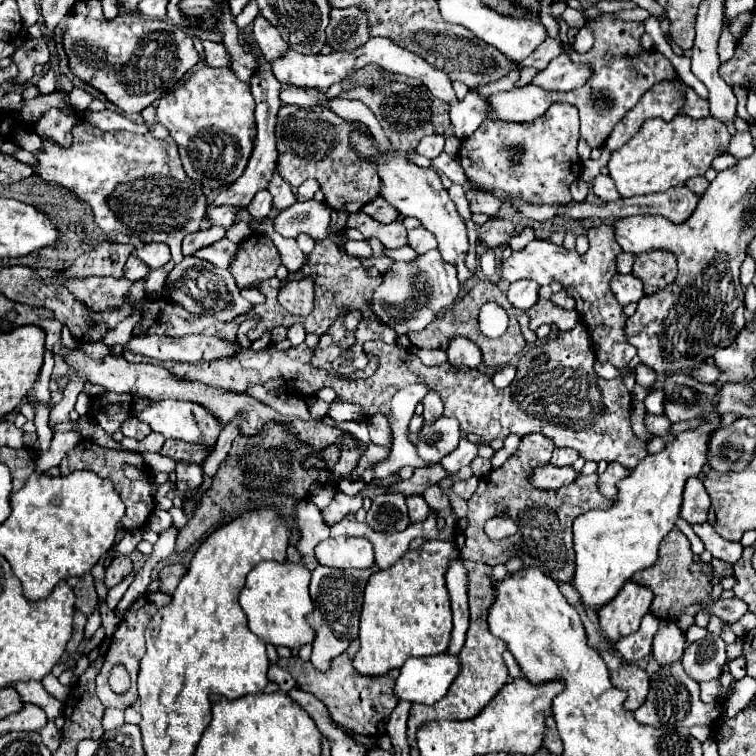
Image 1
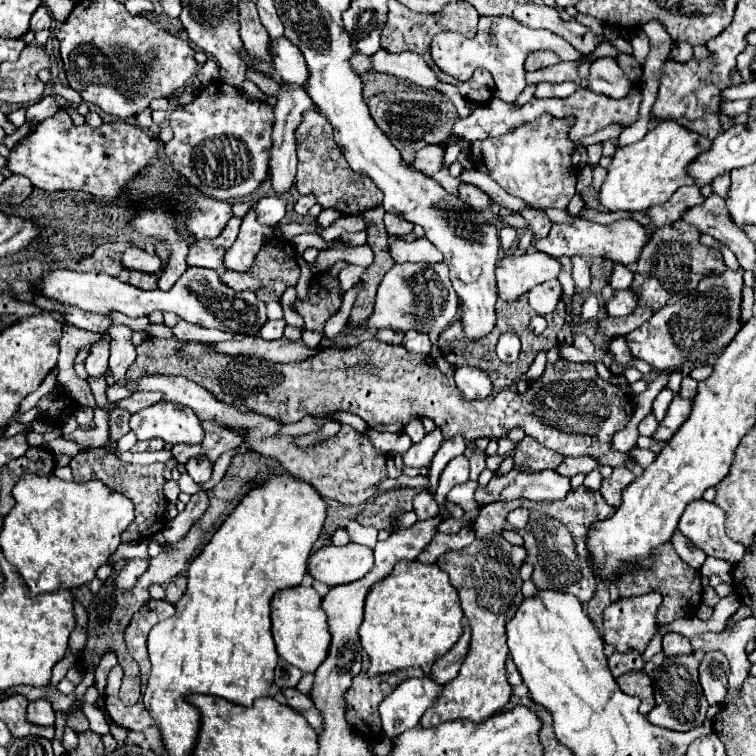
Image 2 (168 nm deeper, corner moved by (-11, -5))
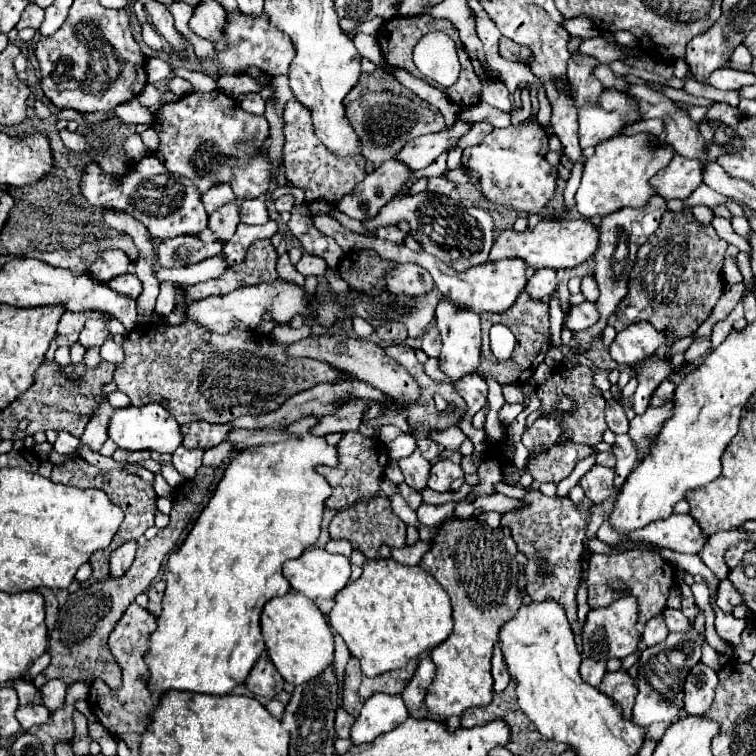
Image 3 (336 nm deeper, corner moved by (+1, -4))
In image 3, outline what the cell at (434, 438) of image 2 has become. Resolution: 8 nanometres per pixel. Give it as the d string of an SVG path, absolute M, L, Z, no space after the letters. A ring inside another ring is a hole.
M416 448L408 458L400 458L398 466L400 466L400 470L402 470L408 486L412 486L416 490L422 490L426 486L428 472L430 472L432 464L422 458L420 448Z

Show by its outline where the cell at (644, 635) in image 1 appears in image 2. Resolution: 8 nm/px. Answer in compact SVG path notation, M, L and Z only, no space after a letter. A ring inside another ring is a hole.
M636 651L614 653L612 657L608 657L608 667L610 667L614 677L620 677L620 675L630 673L630 671L640 671L644 667L644 661L642 661L640 653L636 653Z

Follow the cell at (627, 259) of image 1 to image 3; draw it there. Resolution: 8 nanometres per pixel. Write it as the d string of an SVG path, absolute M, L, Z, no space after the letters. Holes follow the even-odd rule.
M592 274L584 276L582 278L582 294L586 296L586 300L594 302L598 296L600 296L600 290L598 290L598 284L596 284L596 278Z

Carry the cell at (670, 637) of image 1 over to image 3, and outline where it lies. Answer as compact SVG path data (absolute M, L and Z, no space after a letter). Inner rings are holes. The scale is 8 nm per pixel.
M654 616L652 620L648 620L644 632L642 632L642 640L646 646L654 646L664 642L668 636L668 628L664 622L664 616Z

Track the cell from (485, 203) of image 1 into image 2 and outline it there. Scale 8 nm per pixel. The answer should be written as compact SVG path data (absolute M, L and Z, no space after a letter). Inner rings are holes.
M460 183L460 185L458 185L458 195L460 195L460 199L464 199L468 205L472 205L476 211L488 209L488 205L490 205L490 197L488 197L484 191L476 189L474 185L464 185L464 183Z

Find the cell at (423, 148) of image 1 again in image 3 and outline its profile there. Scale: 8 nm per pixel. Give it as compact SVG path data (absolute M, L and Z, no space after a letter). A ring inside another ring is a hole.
M386 160L356 186L356 192L344 196L344 200L340 200L336 208L354 220L374 216L392 196L402 190L402 186L414 174L416 170L408 168L400 160Z

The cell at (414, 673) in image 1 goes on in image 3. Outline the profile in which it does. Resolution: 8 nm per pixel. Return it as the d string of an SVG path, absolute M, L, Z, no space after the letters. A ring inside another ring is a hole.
M372 694L352 726L352 742L364 744L372 742L376 736L394 730L408 720L408 708L402 696L392 694Z

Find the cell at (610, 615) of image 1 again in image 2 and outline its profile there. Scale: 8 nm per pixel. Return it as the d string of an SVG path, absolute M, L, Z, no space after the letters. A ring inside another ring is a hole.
M648 593L640 597L628 597L628 599L614 601L604 611L604 633L602 633L604 643L612 645L618 653L628 653L628 651L642 653L656 633L656 611L660 603L662 603L660 593Z

